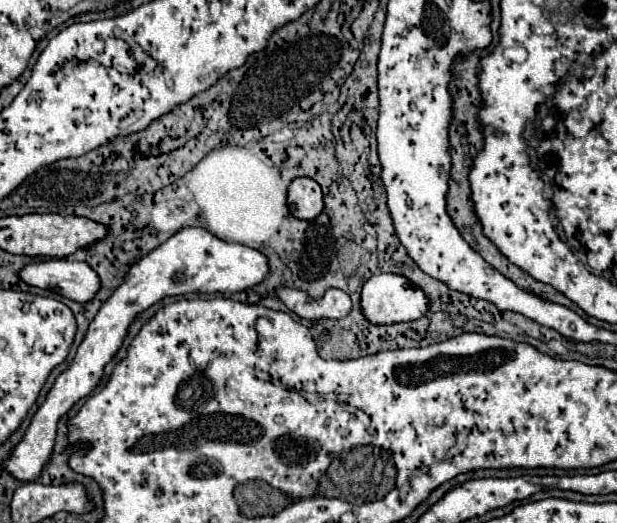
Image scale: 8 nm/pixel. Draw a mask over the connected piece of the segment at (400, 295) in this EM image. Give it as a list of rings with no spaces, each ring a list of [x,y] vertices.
[[[376,274],[370,280],[364,282],[360,304],[364,318],[370,324],[400,324],[400,322],[412,322],[418,320],[428,312],[428,300],[420,288],[414,288],[404,276],[398,274]]]

